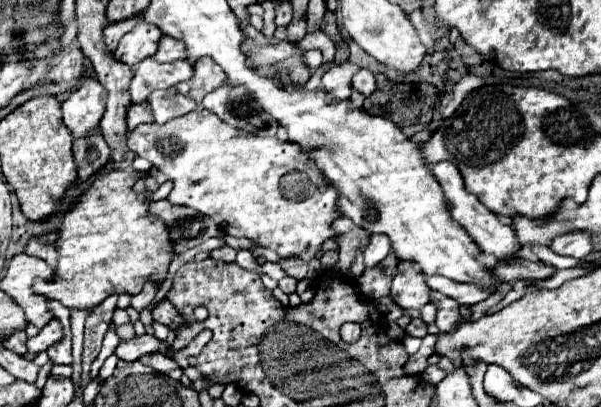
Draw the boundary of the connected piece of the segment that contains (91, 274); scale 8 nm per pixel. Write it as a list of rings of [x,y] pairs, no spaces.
[[[112,171],[106,177],[100,177],[92,183],[92,187],[78,199],[76,207],[62,215],[62,229],[56,245],[42,245],[38,239],[30,239],[26,253],[44,259],[54,271],[58,271],[58,279],[54,283],[40,281],[34,283],[34,291],[46,295],[48,299],[56,299],[68,309],[94,309],[110,295],[138,295],[146,281],[154,281],[156,285],[164,283],[168,265],[174,257],[172,239],[168,235],[168,227],[162,219],[150,215],[150,195],[160,187],[156,179],[148,179],[148,189],[144,193],[134,193],[134,183],[146,177],[146,173],[122,173]]]

